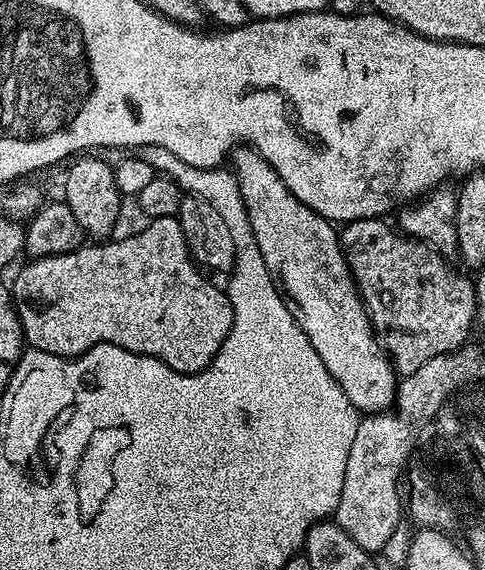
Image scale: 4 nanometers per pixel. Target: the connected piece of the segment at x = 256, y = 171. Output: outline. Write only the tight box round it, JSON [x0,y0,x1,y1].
[232,147,399,413]

